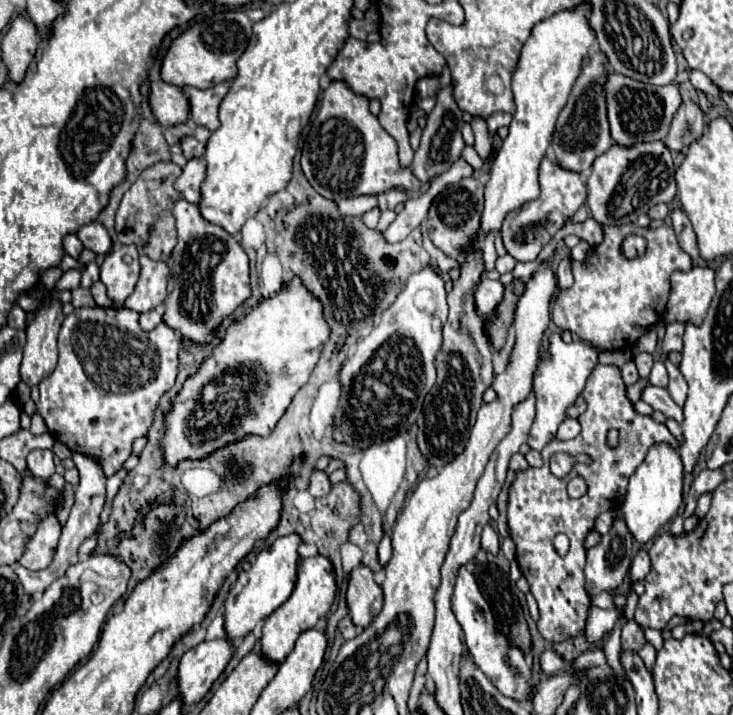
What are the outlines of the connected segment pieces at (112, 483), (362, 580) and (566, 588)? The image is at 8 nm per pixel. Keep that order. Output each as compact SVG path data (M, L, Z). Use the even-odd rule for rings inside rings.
M120 470L120 472L116 472L108 482L106 482L106 502L104 502L104 510L102 510L102 514L100 514L100 526L108 520L108 516L110 516L110 510L112 510L112 500L116 498L116 494L118 494L118 490L120 490L120 486L122 486L122 482L124 482L124 478L128 476L128 470Z
M360 564L350 572L346 604L352 622L360 628L368 626L368 622L372 622L372 618L380 612L384 596L380 594L380 586L372 580L372 570L368 566Z
M596 364L594 370L592 370L592 374L590 374L590 378L588 378L588 382L586 382L586 388L584 388L582 396L588 402L588 410L580 416L582 432L576 438L572 438L572 440L566 440L566 442L554 440L548 446L544 446L544 450L542 450L544 466L542 468L528 468L526 472L516 472L516 480L510 486L508 526L510 526L510 536L512 536L514 544L516 544L516 562L518 562L520 570L522 570L522 574L526 576L526 580L530 584L530 592L536 598L538 608L540 608L538 630L540 630L542 638L548 640L548 642L552 642L552 644L576 638L578 634L584 632L584 624L586 624L588 608L590 608L590 598L588 598L588 594L584 594L584 562L586 562L584 538L594 528L596 516L602 514L602 512L606 512L606 510L614 510L614 508L618 508L622 504L624 494L626 494L628 478L634 474L636 466L642 464L642 460L646 458L648 450L654 444L662 444L664 442L664 444L672 446L674 450L678 450L678 440L670 434L670 430L666 428L666 424L656 424L650 416L636 414L634 406L626 398L626 386L622 382L618 366ZM610 430L618 430L618 446L614 446L614 448L608 444L608 432ZM556 452L566 452L570 456L578 456L578 454L586 452L586 454L592 456L592 464L586 466L586 464L576 462L574 468L570 470L570 474L566 474L564 478L556 478L550 472L550 468L548 468L550 456L556 454ZM574 476L582 476L586 480L586 484L588 484L586 496L582 496L578 500L572 500L568 496L568 492L566 492L566 484ZM558 532L562 532L562 534L566 534L570 538L570 550L568 550L568 554L564 558L558 556L558 552L554 550L554 544L552 544L552 540L554 540L554 536Z

